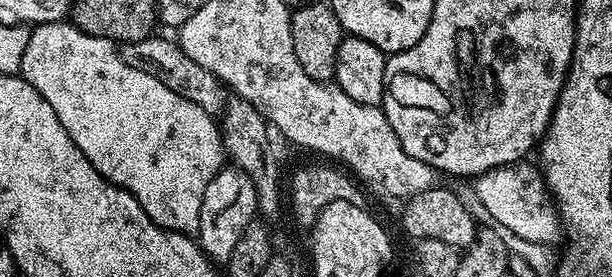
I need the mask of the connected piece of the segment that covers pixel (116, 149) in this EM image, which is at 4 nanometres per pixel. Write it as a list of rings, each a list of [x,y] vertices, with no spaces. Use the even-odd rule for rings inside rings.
[[[70,22],[39,24],[30,32],[30,40],[23,54],[20,75],[42,95],[44,102],[48,102],[48,106],[52,106],[52,110],[56,110],[56,118],[60,118],[60,126],[64,126],[64,130],[70,135],[72,142],[76,142],[76,146],[88,158],[91,166],[117,188],[128,190],[128,194],[132,194],[132,198],[136,198],[136,202],[140,202],[140,206],[148,214],[148,218],[152,218],[154,224],[158,224],[167,232],[179,232],[189,237],[193,237],[197,233],[200,226],[200,206],[204,198],[204,190],[224,164],[222,134],[215,117],[204,114],[204,110],[200,110],[200,106],[196,106],[196,102],[188,102],[188,98],[180,98],[180,94],[176,94],[176,90],[168,90],[168,86],[164,86],[164,82],[160,82],[160,78],[152,78],[152,74],[144,74],[144,70],[136,70],[136,66],[128,66],[128,62],[122,60],[121,53],[116,49],[115,41],[105,40],[92,34],[84,34]]]

